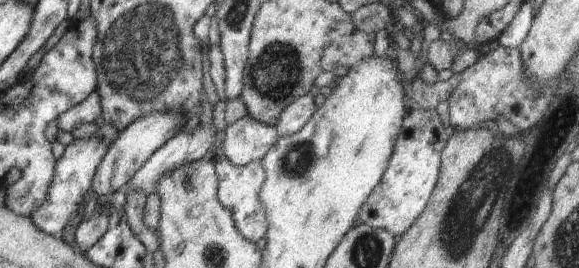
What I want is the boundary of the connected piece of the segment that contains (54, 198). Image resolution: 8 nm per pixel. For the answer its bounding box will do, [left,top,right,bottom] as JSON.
[30,119,120,238]

